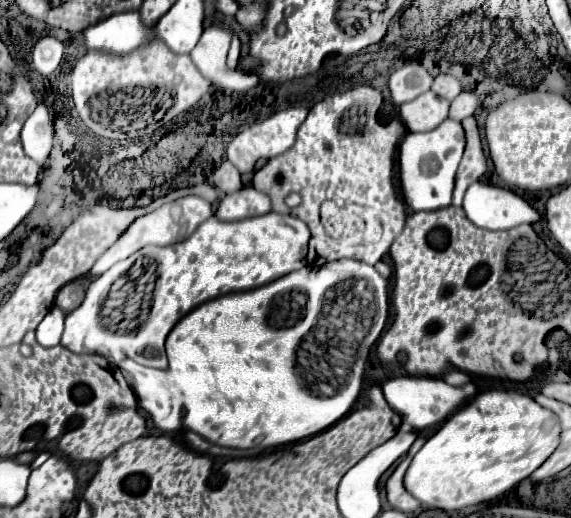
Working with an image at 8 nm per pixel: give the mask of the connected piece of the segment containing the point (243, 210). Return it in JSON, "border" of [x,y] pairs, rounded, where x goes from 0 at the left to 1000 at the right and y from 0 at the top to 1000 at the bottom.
{"border":[[[426,359],[415,371],[398,375],[380,409],[377,421],[384,425],[422,425],[422,421],[440,421],[440,417],[461,417],[475,409],[475,386],[468,375],[457,375],[443,359]]]}

